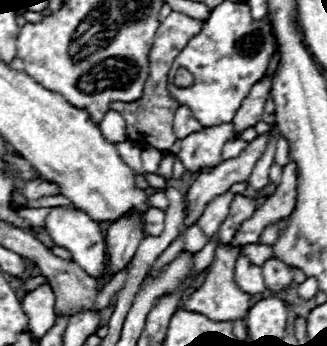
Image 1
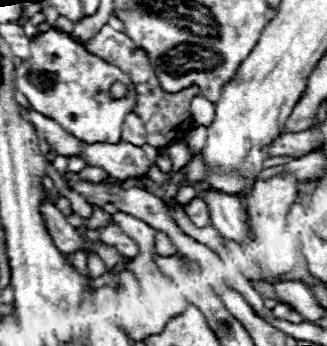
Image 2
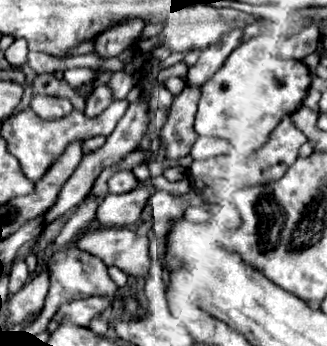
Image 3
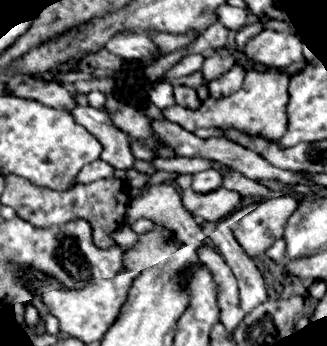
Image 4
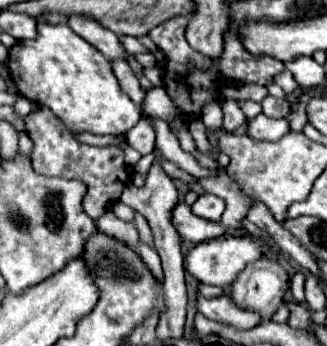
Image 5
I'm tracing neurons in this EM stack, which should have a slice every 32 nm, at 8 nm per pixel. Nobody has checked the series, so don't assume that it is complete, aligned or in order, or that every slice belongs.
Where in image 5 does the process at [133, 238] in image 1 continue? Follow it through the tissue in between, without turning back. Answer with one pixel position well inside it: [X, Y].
[192, 228]

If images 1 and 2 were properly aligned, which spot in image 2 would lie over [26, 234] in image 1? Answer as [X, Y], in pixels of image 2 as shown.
[320, 180]

